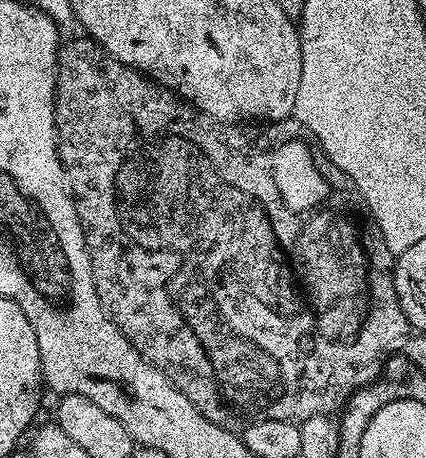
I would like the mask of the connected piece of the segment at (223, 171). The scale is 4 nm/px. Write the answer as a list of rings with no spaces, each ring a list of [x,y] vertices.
[[[89,37],[81,38],[72,40],[67,47],[65,44],[58,52],[58,91],[54,94],[54,116],[58,122],[58,156],[62,162],[62,168],[66,171],[66,180],[70,183],[70,194],[74,197],[74,204],[82,222],[82,229],[86,233],[86,246],[90,248],[90,264],[94,274],[94,284],[96,285],[96,293],[102,302],[102,308],[109,313],[112,322],[126,334],[130,344],[139,351],[143,359],[149,361],[156,369],[163,371],[172,381],[172,385],[176,385],[180,389],[180,393],[184,393],[184,397],[188,397],[188,401],[192,401],[192,405],[196,405],[196,409],[200,409],[200,413],[204,417],[208,417],[208,421],[212,421],[216,425],[238,429],[238,426],[241,428],[243,425],[249,425],[256,421],[268,421],[269,419],[272,421],[288,421],[289,423],[300,425],[304,421],[308,421],[308,417],[316,417],[317,415],[333,416],[335,413],[341,412],[354,391],[360,390],[362,386],[373,382],[382,374],[384,360],[397,348],[394,346],[405,337],[406,331],[408,332],[404,309],[400,309],[400,301],[396,297],[396,285],[394,284],[394,261],[396,257],[388,249],[380,229],[368,218],[366,202],[362,199],[362,196],[353,189],[347,190],[348,192],[339,191],[339,188],[331,182],[328,185],[328,189],[324,191],[324,197],[314,207],[310,207],[310,205],[306,209],[290,207],[290,203],[286,201],[284,193],[278,187],[276,171],[274,171],[274,159],[276,159],[276,153],[278,153],[278,143],[284,137],[290,135],[290,129],[292,131],[305,129],[306,127],[303,123],[298,122],[293,117],[271,122],[269,124],[269,137],[266,136],[266,131],[262,128],[265,126],[262,125],[221,123],[219,119],[213,119],[210,115],[205,115],[203,111],[199,111],[197,107],[193,107],[182,96],[176,95],[168,90],[167,87],[162,86],[162,84],[154,82],[150,76],[143,75],[141,71],[134,67],[124,65],[119,59],[109,55],[93,39]]]

